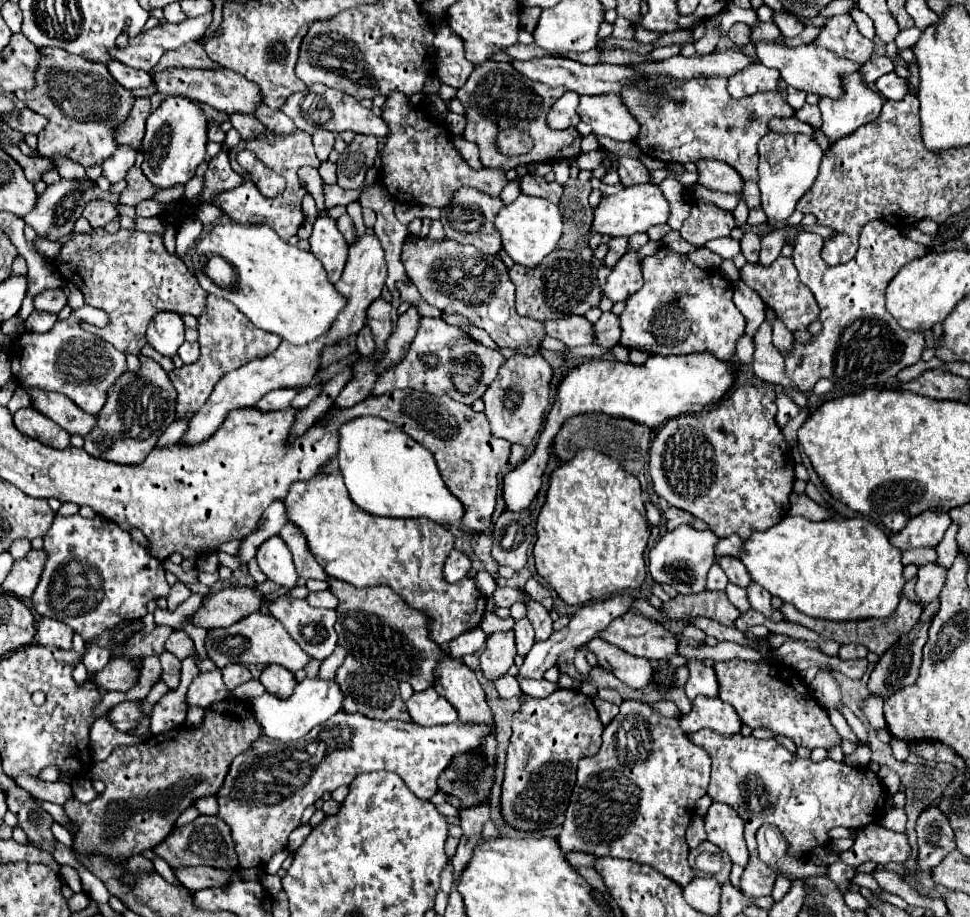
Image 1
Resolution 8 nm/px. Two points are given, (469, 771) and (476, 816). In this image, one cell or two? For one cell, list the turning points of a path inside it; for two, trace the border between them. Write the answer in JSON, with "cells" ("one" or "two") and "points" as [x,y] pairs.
{"cells":"two","points":[[460,810],[470,809],[472,806],[477,806],[487,801]]}

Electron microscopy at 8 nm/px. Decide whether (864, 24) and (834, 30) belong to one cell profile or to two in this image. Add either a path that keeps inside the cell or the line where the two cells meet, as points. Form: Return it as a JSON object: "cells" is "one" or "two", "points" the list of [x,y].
{"cells":"two","points":[[851,14],[851,17],[853,18],[853,21],[855,22],[857,29],[867,39],[873,40]]}

